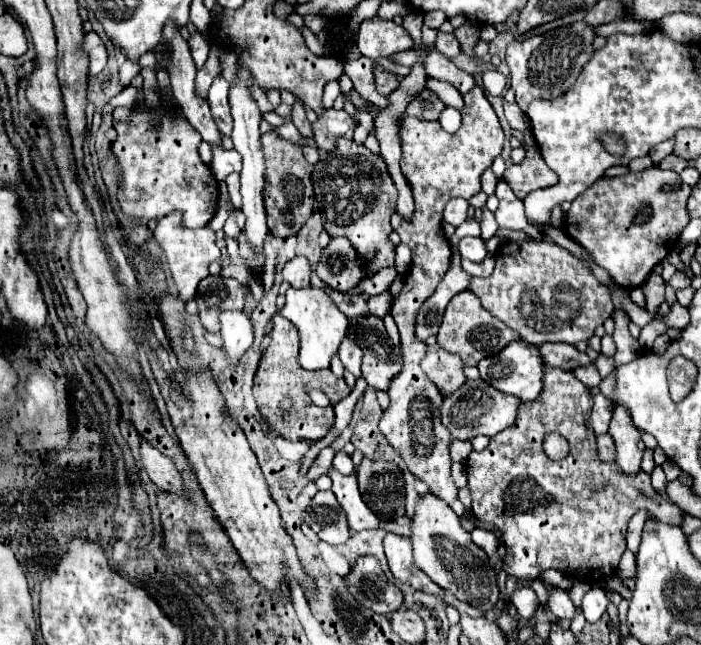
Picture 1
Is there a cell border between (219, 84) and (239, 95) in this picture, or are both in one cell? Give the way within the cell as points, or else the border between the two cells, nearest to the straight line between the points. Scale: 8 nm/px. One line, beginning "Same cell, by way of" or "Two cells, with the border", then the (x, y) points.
Two cells, with the border (230, 137), (232, 135), (234, 125), (234, 121), (230, 112), (229, 103), (229, 91), (231, 83)

